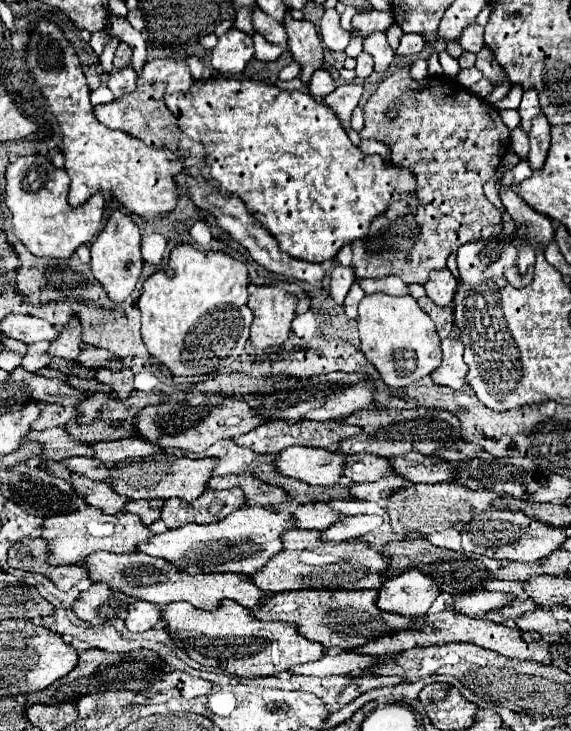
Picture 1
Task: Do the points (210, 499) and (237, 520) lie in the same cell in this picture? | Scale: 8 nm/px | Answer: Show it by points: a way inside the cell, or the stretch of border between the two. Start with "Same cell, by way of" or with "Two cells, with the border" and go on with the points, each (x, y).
Two cells, with the border (169, 529), (180, 528), (190, 523), (214, 524), (224, 520), (233, 510), (246, 505)

